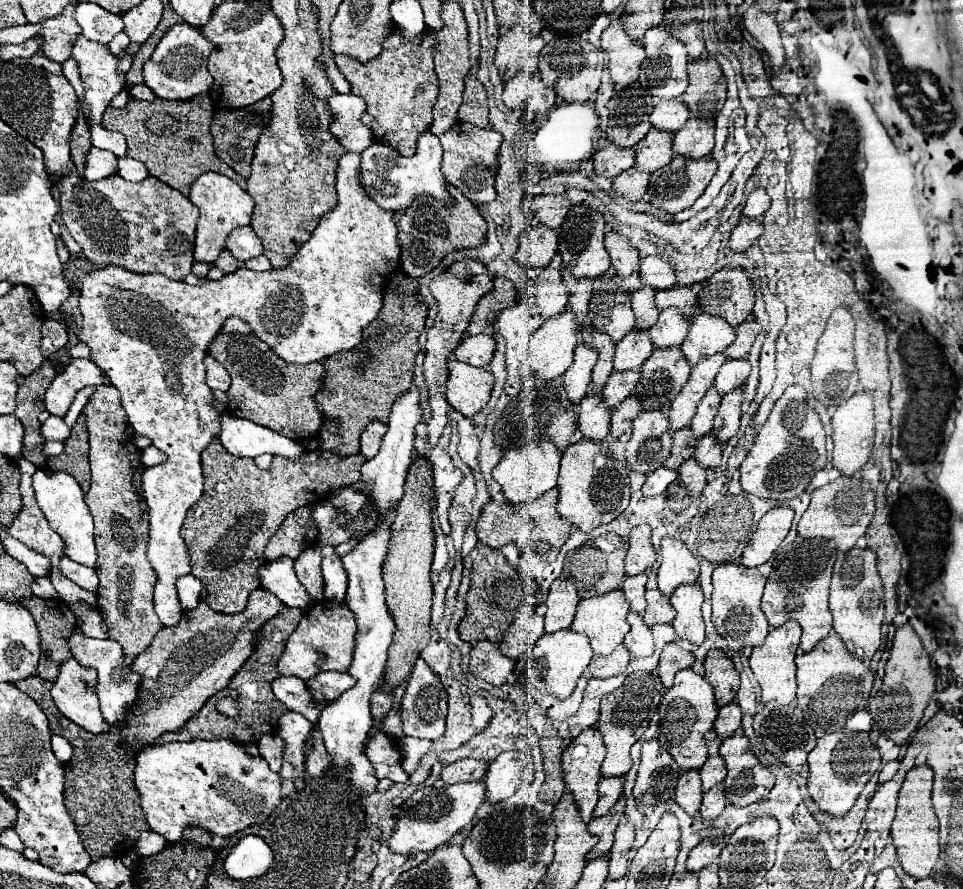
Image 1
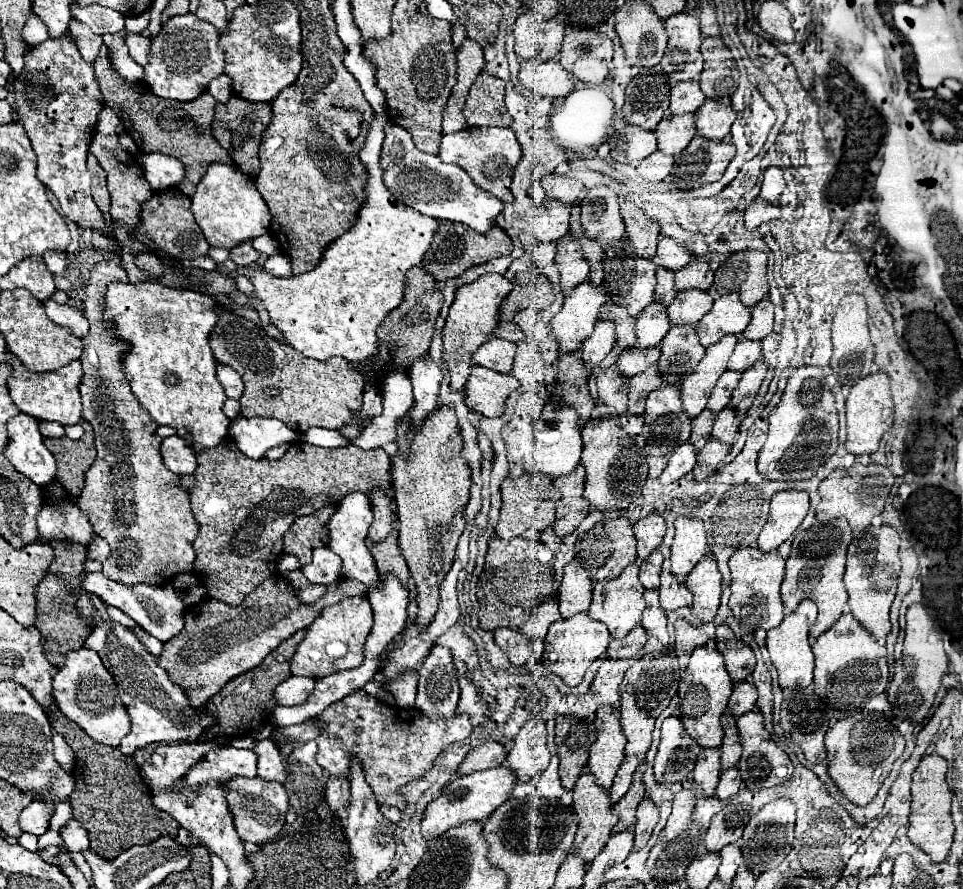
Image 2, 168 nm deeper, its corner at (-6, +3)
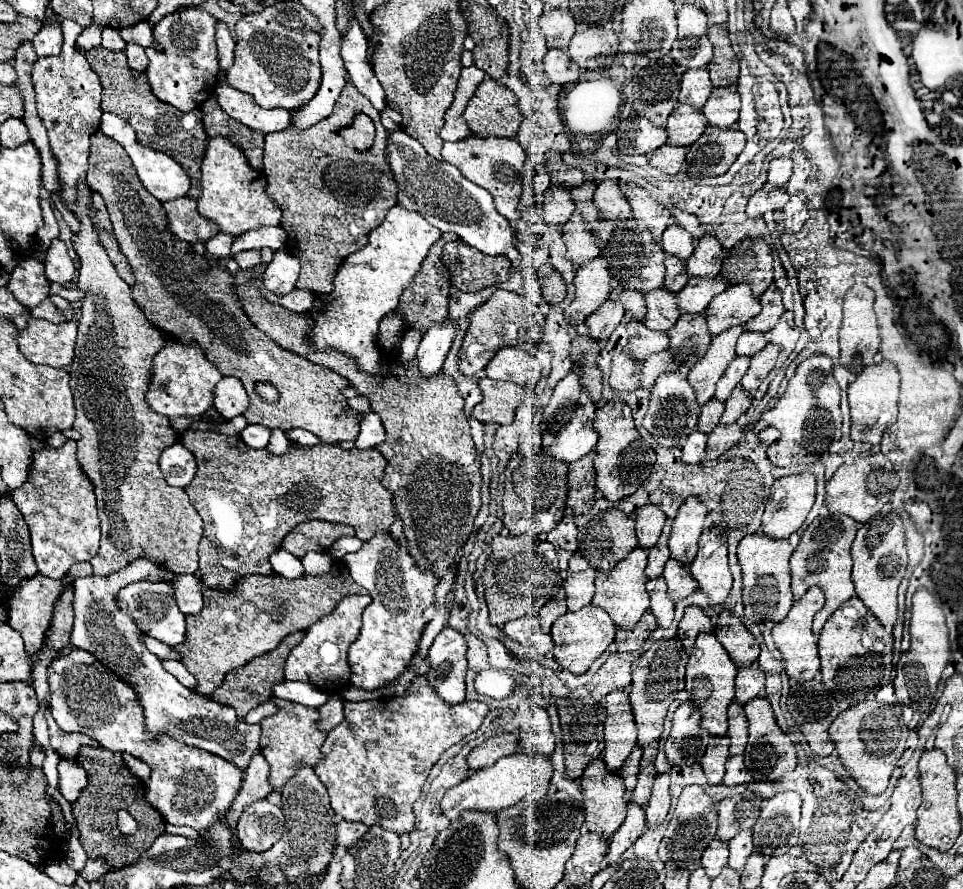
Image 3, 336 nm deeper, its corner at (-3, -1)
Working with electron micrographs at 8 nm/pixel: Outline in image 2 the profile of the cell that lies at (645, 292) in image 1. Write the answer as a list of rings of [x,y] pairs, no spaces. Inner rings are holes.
[[[663,266],[657,268],[657,288],[655,288],[655,302],[669,306],[677,296],[675,288],[675,274]]]

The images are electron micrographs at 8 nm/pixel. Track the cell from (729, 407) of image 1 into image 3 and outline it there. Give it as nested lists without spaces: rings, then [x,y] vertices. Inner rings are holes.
[[[768,344],[764,350],[760,350],[758,354],[752,356],[750,360],[750,368],[746,372],[746,376],[740,382],[740,388],[748,394],[752,394],[754,390],[758,390],[758,386],[762,384],[762,380],[768,376],[768,372],[774,368],[778,358],[778,346]]]

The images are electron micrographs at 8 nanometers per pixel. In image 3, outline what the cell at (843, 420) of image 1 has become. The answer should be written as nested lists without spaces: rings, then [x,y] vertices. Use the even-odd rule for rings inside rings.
[[[880,362],[866,366],[856,380],[848,386],[848,402],[850,402],[850,416],[852,416],[852,428],[850,428],[850,440],[852,442],[864,442],[870,446],[880,444],[880,438],[886,428],[892,426],[896,420],[896,404],[898,404],[898,386],[900,386],[900,374],[894,364]]]

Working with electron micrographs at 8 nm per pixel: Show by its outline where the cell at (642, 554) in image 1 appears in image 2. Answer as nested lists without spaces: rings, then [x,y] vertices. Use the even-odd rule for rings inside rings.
[[[649,514],[633,524],[633,532],[637,538],[637,554],[645,560],[653,548],[657,548],[665,536],[665,520],[661,514]]]

